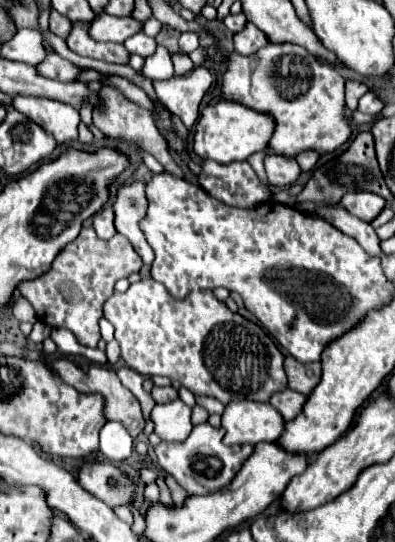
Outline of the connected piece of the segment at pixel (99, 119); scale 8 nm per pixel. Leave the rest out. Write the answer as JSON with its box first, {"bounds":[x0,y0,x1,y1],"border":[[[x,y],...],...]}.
{"bounds":[93,86,185,178],"border":[[[103,86],[99,90],[99,100],[101,104],[95,106],[93,110],[93,124],[105,134],[105,136],[113,136],[113,138],[121,138],[121,140],[127,140],[127,142],[135,142],[139,144],[145,152],[153,154],[163,166],[165,166],[165,172],[171,172],[173,176],[177,178],[183,178],[185,172],[177,166],[177,162],[173,160],[173,156],[169,154],[167,150],[167,142],[165,138],[159,134],[155,122],[153,122],[153,116],[149,110],[133,104],[129,98],[125,98],[117,88],[113,86]]]}

